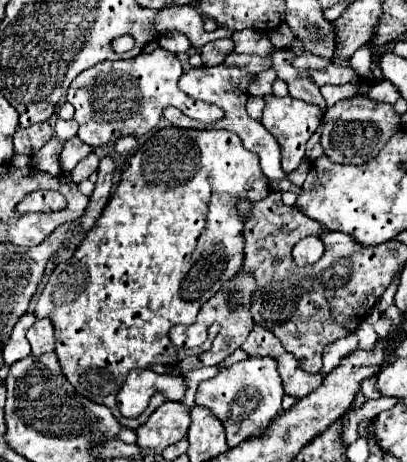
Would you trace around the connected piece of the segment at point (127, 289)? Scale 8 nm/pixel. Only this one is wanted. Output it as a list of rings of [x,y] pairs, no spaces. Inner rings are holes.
[[[165,127],[165,129],[159,129],[157,133],[153,133],[121,167],[121,179],[119,179],[119,185],[117,189],[113,191],[111,195],[111,201],[107,203],[107,207],[103,209],[101,217],[97,219],[97,223],[93,225],[91,233],[83,239],[83,243],[79,245],[77,253],[73,259],[69,259],[65,265],[57,265],[53,269],[53,273],[49,275],[49,281],[35,305],[35,311],[33,315],[37,319],[51,319],[53,327],[55,327],[55,339],[57,339],[57,347],[55,347],[55,353],[59,357],[59,363],[61,363],[61,369],[65,373],[65,377],[69,379],[69,383],[87,399],[95,401],[95,403],[101,403],[105,407],[109,407],[115,415],[115,419],[119,419],[119,423],[123,427],[127,427],[132,430],[136,430],[139,426],[144,424],[150,415],[162,405],[166,398],[162,393],[156,393],[151,398],[147,409],[137,418],[125,418],[117,411],[115,407],[115,395],[117,391],[121,389],[127,373],[131,369],[147,369],[149,365],[155,365],[155,363],[161,363],[161,365],[177,365],[181,363],[185,357],[189,355],[199,355],[203,351],[207,351],[211,347],[211,341],[215,339],[215,333],[209,333],[209,339],[207,343],[203,343],[201,347],[195,347],[195,349],[179,349],[175,347],[167,333],[171,329],[171,325],[177,325],[177,323],[195,323],[195,317],[201,309],[201,305],[205,301],[209,301],[217,291],[221,291],[223,283],[229,281],[243,265],[243,215],[239,213],[237,209],[237,201],[245,199],[245,201],[251,201],[251,203],[257,203],[261,199],[265,199],[269,195],[269,179],[265,179],[261,167],[259,167],[259,157],[251,151],[247,151],[241,143],[241,139],[231,133],[231,131],[195,131],[195,129],[179,129],[179,127]]]

